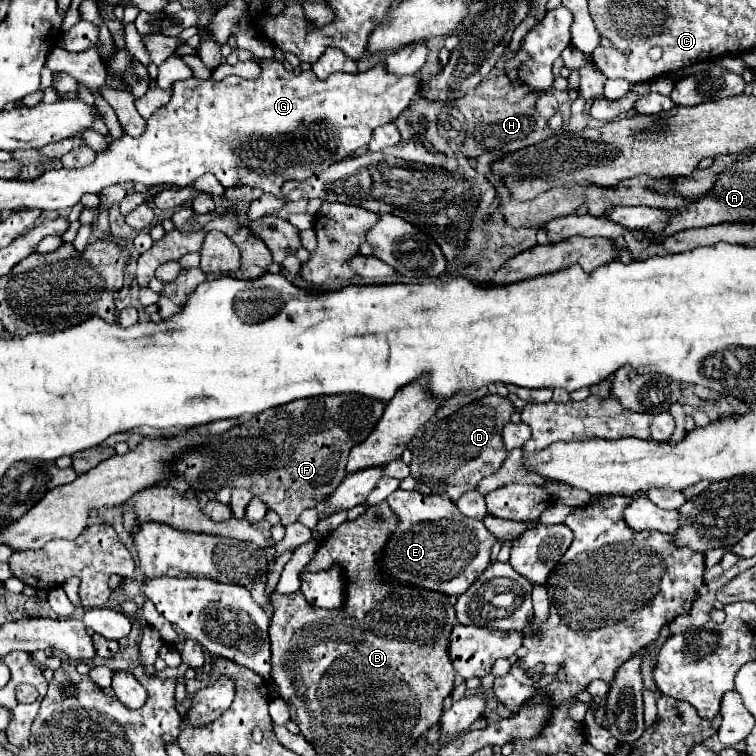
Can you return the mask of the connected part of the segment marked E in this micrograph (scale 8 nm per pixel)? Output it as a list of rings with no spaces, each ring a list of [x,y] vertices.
[[[396,490],[394,494],[390,494],[390,498],[386,498],[386,502],[400,518],[394,536],[390,538],[384,550],[384,572],[388,574],[390,580],[422,586],[428,590],[442,590],[444,594],[464,594],[470,588],[470,584],[486,570],[490,562],[490,550],[496,538],[492,536],[492,532],[488,532],[488,528],[480,520],[466,518],[446,494],[424,496],[416,490],[412,492]]]

